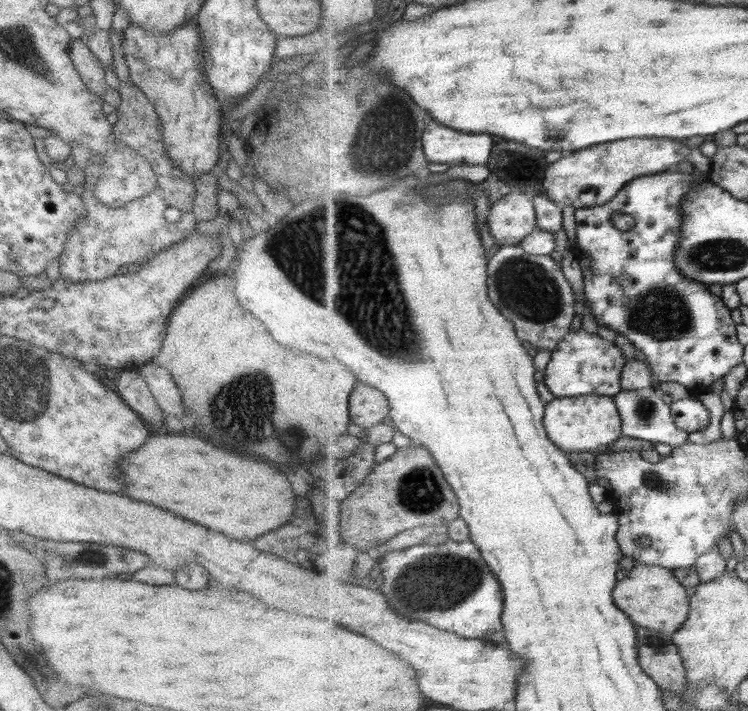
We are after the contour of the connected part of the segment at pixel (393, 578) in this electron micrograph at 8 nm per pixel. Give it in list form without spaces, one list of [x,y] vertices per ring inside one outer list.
[[[450,539],[445,544],[431,546],[430,544],[417,545],[402,551],[393,551],[384,556],[371,559],[369,563],[379,564],[383,571],[384,581],[380,588],[390,600],[393,609],[408,618],[418,618],[430,622],[432,626],[446,631],[454,631],[468,639],[486,639],[488,632],[503,634],[505,626],[503,614],[506,600],[505,590],[497,575],[484,559],[480,548],[472,540],[457,542]]]

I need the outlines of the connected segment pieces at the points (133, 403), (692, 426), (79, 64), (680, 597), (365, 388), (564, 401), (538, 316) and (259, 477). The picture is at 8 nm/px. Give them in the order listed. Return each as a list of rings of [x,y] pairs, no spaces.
[[[137,370],[122,371],[115,384],[116,391],[122,397],[122,400],[134,412],[144,418],[144,422],[151,429],[154,426],[156,428],[167,428],[164,425],[165,412],[160,408],[148,384],[146,384],[146,380]]]
[[[694,393],[674,402],[672,408],[678,426],[686,432],[706,430],[712,423],[712,412]]]
[[[81,37],[72,38],[69,42],[68,51],[70,59],[86,87],[95,96],[104,99],[109,86],[106,84],[104,67],[98,61],[98,58],[90,51],[90,48],[82,41]]]
[[[635,563],[630,567],[630,571],[630,578],[625,578],[616,586],[615,598],[618,607],[628,613],[632,621],[639,626],[676,634],[690,618],[691,597],[688,587],[678,580],[674,571],[662,566]]]
[[[359,382],[352,393],[351,413],[355,430],[368,430],[391,416],[392,405],[385,391]]]
[[[589,394],[556,398],[547,405],[545,425],[549,437],[566,452],[595,451],[618,442],[624,434],[624,422],[615,397]]]
[[[522,245],[502,246],[499,251],[488,262],[488,287],[490,297],[498,305],[498,308],[508,315],[516,323],[519,337],[528,340],[537,349],[547,348],[554,352],[568,334],[572,332],[572,322],[576,318],[576,290],[572,288],[572,282],[564,276],[564,270],[558,260],[552,256],[538,256],[530,254]]]
[[[184,434],[150,436],[144,448],[138,448],[134,454],[128,454],[122,470],[126,474],[120,474],[120,479],[124,479],[124,490],[130,498],[154,504],[162,510],[168,510],[202,526],[212,526],[212,530],[235,540],[254,540],[270,530],[276,530],[292,518],[296,508],[294,492],[284,472],[250,456],[236,456],[232,452],[216,448],[210,442]]]

